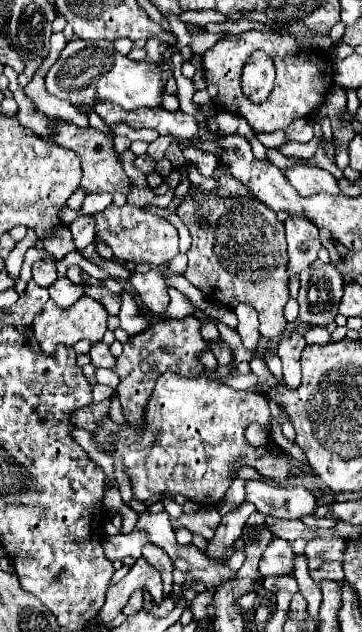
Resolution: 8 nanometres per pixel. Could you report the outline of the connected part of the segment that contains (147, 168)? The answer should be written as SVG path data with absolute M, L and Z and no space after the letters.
M147 154L139 155L134 161L135 168L142 171L144 174L154 171L155 164L156 162Z

